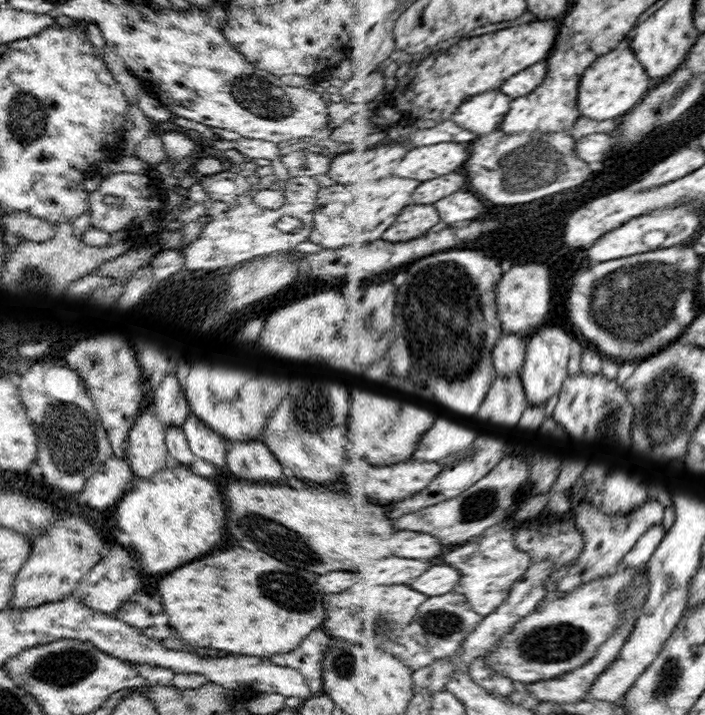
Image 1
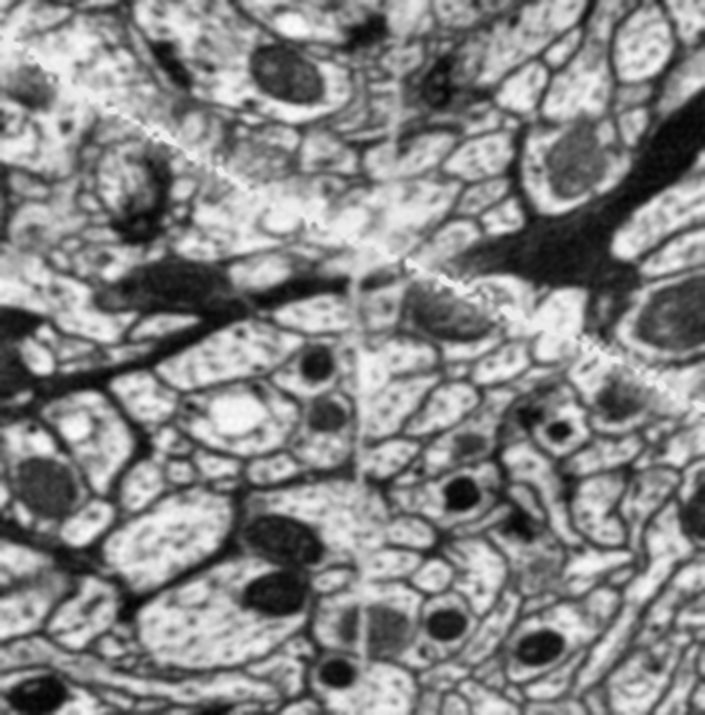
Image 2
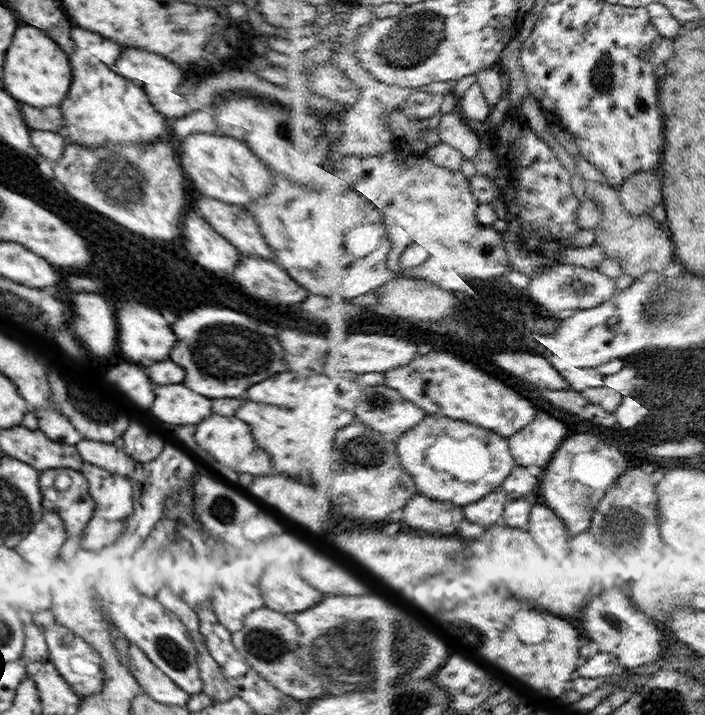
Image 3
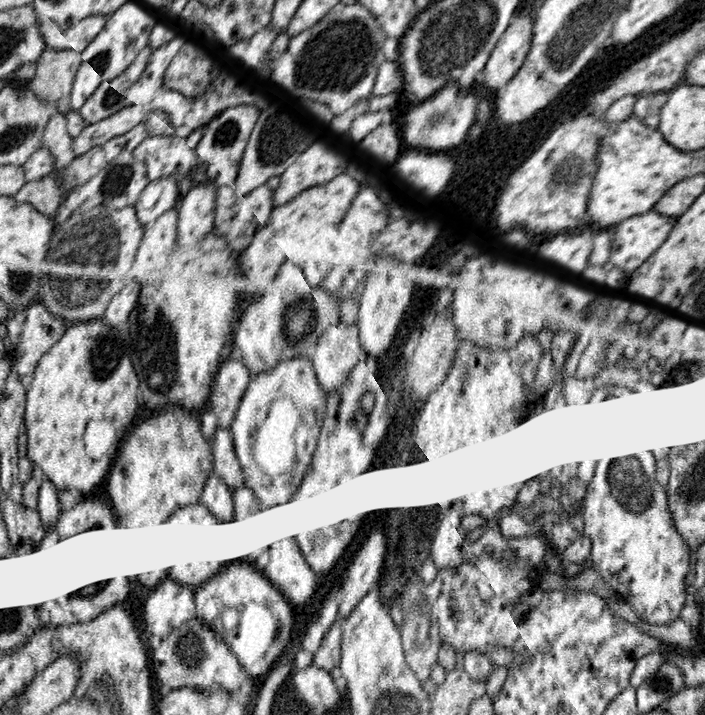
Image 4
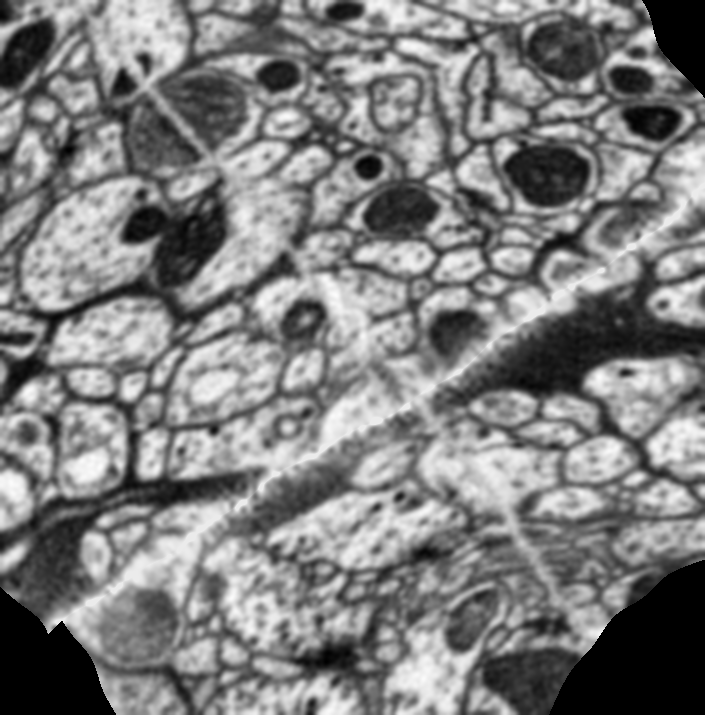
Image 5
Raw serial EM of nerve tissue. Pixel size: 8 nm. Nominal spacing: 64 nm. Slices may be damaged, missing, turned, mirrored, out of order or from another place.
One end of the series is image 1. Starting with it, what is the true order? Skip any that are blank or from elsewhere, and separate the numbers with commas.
1, 2, 3, 4, 5

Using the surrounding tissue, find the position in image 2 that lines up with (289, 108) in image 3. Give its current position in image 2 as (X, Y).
(400, 135)

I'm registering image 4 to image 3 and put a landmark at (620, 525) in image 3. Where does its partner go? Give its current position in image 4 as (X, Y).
(192, 648)

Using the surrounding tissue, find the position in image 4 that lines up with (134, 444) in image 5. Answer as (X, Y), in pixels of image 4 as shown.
(273, 579)

